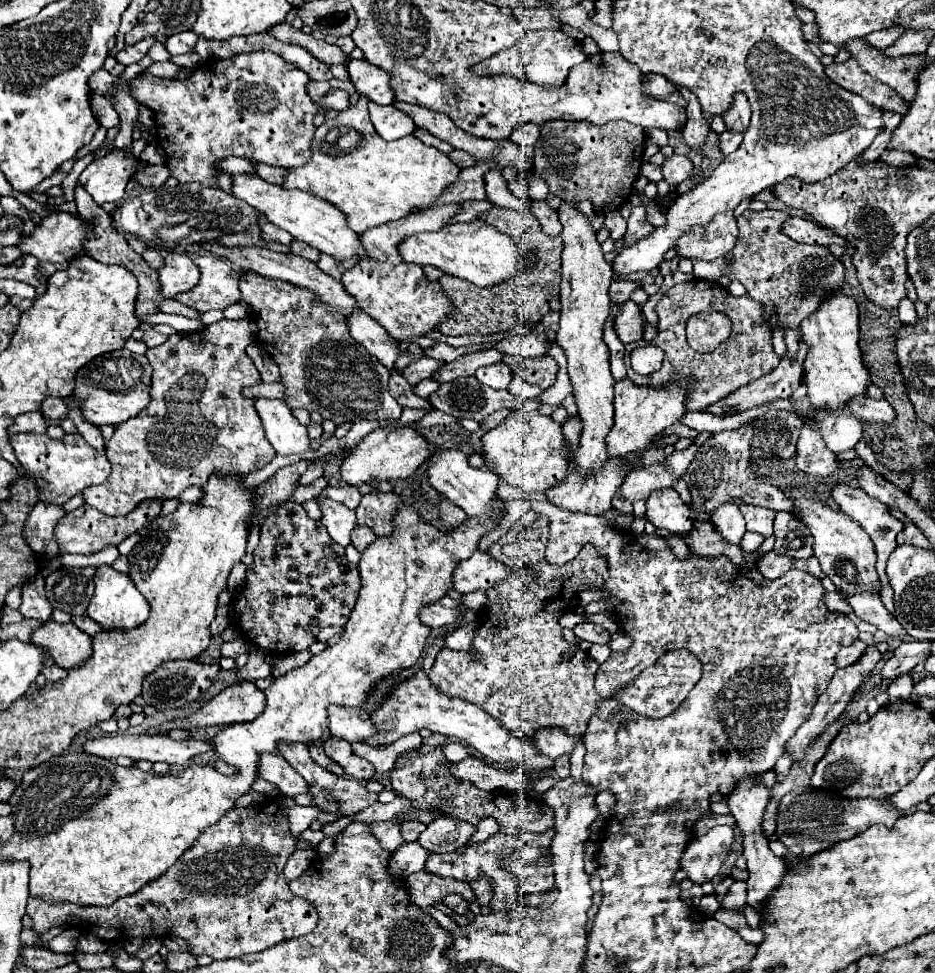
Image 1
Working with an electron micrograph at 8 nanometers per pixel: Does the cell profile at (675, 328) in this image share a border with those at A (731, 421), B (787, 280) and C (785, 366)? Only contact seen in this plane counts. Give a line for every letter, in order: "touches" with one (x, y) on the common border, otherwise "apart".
A: touches (697, 410)
B: touches (762, 311)
C: touches (744, 385)

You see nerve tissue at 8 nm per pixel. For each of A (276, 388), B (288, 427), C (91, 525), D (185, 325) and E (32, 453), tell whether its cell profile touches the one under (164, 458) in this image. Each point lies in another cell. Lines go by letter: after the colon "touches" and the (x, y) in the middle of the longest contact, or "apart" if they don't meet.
A: touches (249, 386)
B: touches (263, 428)
C: touches (121, 514)
D: touches (190, 332)
E: touches (108, 475)

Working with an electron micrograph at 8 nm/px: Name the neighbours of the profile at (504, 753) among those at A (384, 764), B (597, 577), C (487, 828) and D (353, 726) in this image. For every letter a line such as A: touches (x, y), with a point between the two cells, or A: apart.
A: touches (392, 741)
B: touches (468, 702)
C: apart
D: touches (375, 725)

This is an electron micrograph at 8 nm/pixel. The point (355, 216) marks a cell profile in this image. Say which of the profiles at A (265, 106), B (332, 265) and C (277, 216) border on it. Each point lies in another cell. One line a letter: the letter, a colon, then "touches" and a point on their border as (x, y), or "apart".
A: touches (311, 152)
B: apart
C: touches (328, 202)

